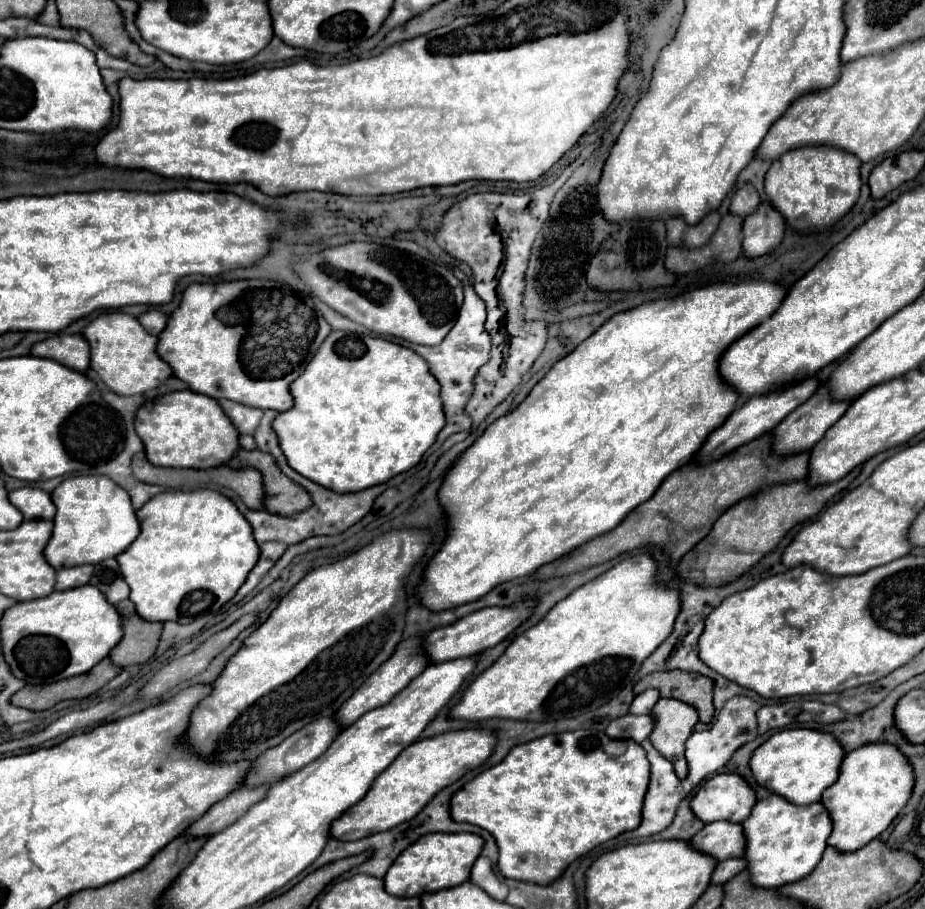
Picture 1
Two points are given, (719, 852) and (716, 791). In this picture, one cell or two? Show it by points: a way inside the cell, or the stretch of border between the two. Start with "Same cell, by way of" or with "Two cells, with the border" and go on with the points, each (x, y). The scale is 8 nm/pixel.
Two cells, with the border (705, 825), (717, 821), (728, 821), (731, 823), (742, 825)

